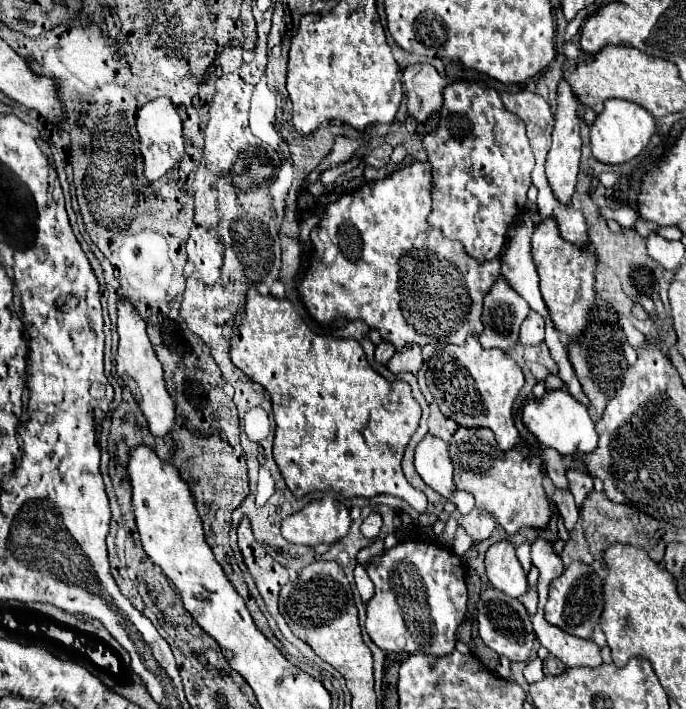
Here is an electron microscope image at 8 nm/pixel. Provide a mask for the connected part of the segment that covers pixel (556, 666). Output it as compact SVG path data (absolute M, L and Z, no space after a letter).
M548 655L544 661L544 673L546 675L560 675L560 673L564 673L564 665L562 665L562 661L558 661L554 655Z

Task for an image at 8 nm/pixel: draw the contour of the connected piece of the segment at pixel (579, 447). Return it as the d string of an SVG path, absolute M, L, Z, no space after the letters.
M546 391L542 399L536 399L522 409L522 421L526 429L538 439L538 443L556 449L562 457L572 457L576 453L592 453L598 445L598 435L594 431L594 421L588 415L588 409L578 403L568 391Z

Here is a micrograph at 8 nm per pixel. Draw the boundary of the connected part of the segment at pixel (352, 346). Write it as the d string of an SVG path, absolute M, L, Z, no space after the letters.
M254 287L246 291L244 317L230 339L230 359L252 381L260 383L272 401L276 433L274 461L296 499L310 491L332 489L342 497L394 495L404 499L416 511L426 511L426 495L414 489L400 467L404 449L418 429L420 405L404 381L386 381L368 365L362 345L354 339L314 333L288 299L260 295Z

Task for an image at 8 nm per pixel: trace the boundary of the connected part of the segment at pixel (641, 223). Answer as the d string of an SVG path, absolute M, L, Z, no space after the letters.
M639 218L634 225L634 229L643 238L647 238L652 232L655 233L658 227L659 225L656 225L656 223L646 221L642 218Z

